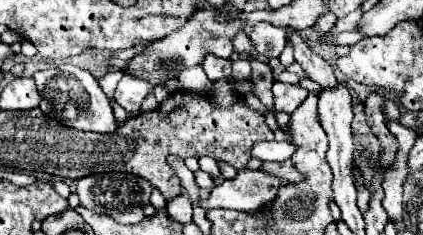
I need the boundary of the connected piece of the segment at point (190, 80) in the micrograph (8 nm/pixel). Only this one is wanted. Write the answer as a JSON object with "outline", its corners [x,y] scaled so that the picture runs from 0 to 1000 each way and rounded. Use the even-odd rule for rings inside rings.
{"outline":[[[449,281],[444,298],[426,298],[416,340],[426,374],[449,383],[449,391],[492,391],[501,374],[478,281]]]}

